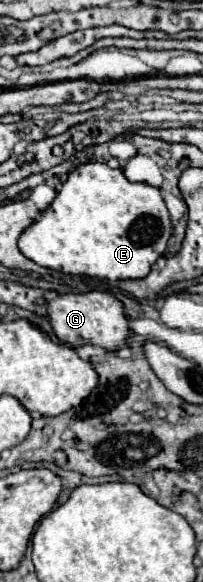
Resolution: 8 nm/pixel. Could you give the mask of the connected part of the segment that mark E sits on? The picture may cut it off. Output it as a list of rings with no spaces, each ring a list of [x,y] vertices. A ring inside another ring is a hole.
[[[88,162],[68,174],[52,204],[18,238],[20,252],[52,270],[104,280],[144,278],[164,254],[172,222],[162,192],[146,182],[128,182],[120,168]]]

